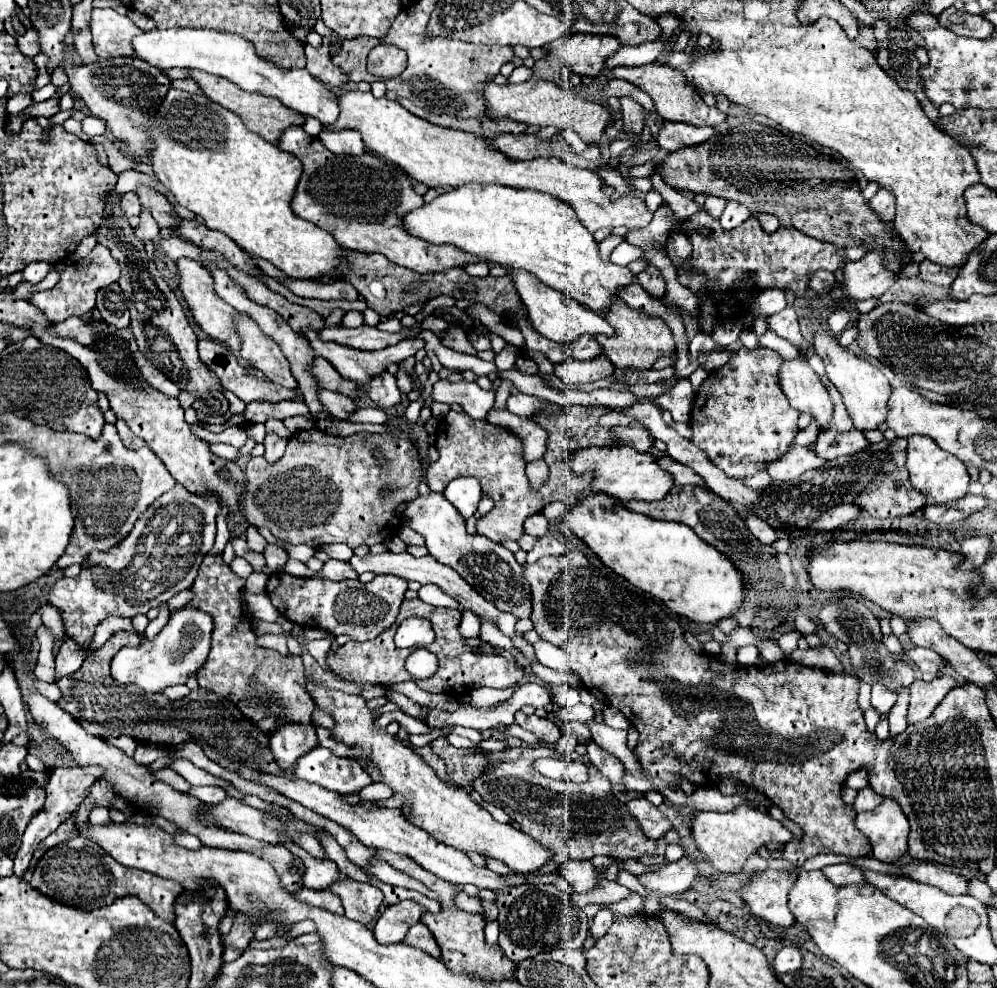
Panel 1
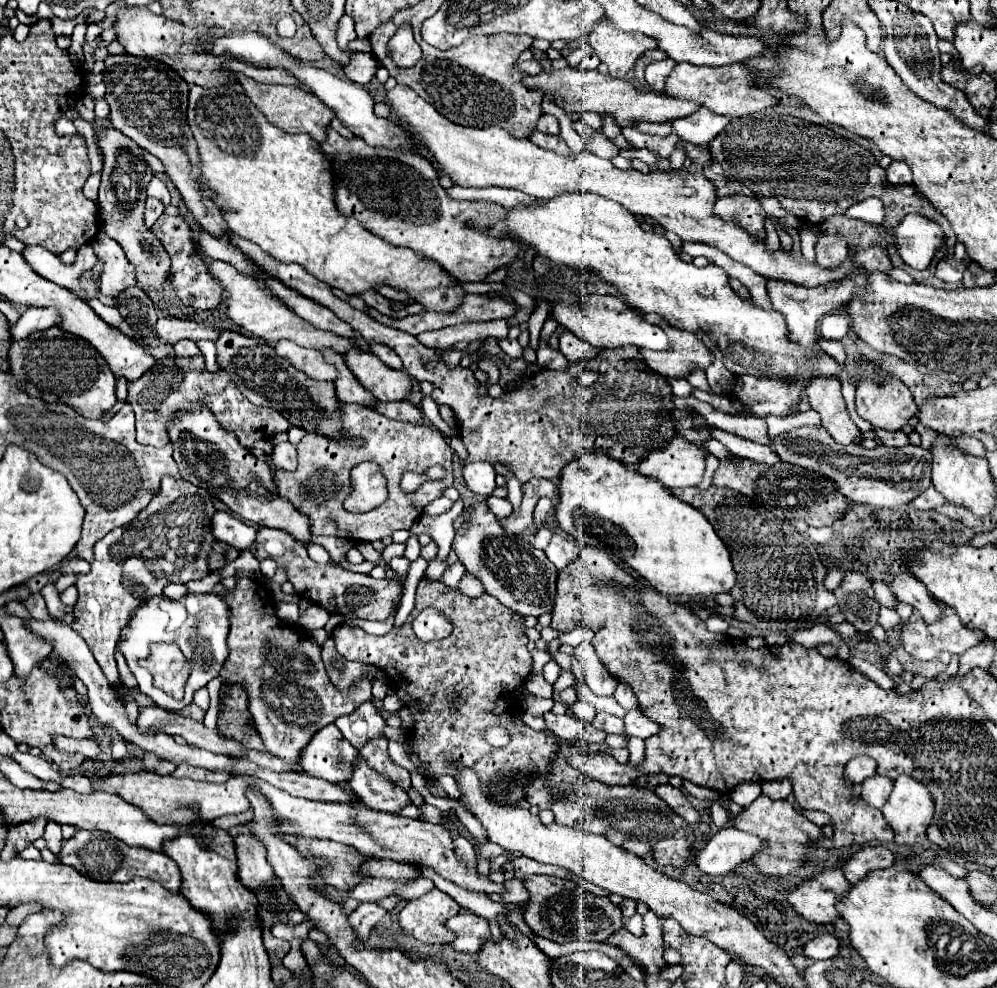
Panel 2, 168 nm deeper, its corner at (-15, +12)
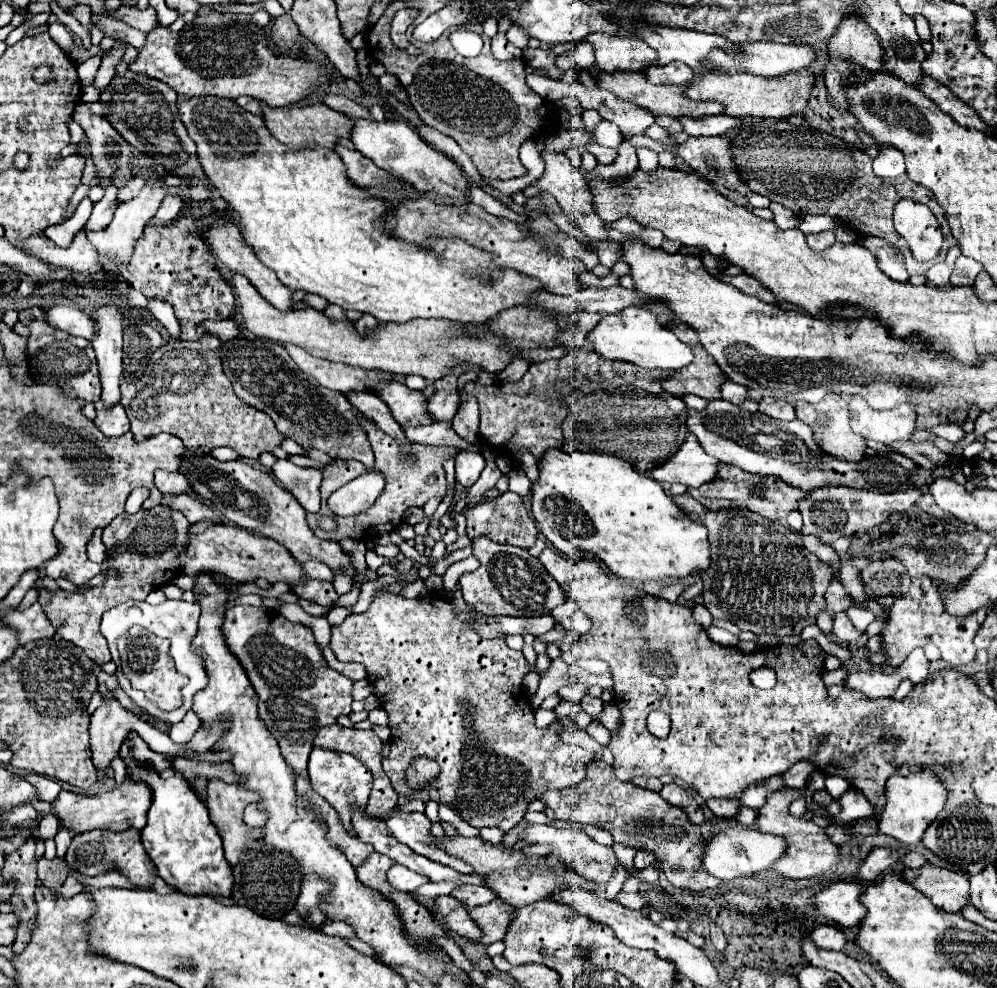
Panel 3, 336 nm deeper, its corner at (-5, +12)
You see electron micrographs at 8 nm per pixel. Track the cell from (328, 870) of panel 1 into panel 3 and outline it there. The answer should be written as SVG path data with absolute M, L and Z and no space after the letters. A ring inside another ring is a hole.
M395 864L395 866L387 872L387 880L389 880L389 884L391 884L393 888L397 888L397 890L401 890L401 892L415 892L421 884L429 882L427 876L417 874L417 872L413 872L413 870L409 870L409 868L401 866L401 864Z

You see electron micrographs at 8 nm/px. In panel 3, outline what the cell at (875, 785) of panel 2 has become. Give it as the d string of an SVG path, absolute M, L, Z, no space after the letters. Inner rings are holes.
M851 788L847 790L841 798L839 798L839 806L841 806L841 812L837 816L831 818L833 824L849 824L853 820L859 820L859 818L869 818L873 816L873 806L865 800L865 796L861 796L859 790Z

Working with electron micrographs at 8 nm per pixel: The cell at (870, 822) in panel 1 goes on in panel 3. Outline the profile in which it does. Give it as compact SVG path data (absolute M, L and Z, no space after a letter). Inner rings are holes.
M921 768L919 772L911 772L909 776L891 776L887 780L887 806L877 824L879 832L897 838L903 844L915 844L921 840L929 824L937 820L939 812L945 808L947 798L947 786L931 768Z

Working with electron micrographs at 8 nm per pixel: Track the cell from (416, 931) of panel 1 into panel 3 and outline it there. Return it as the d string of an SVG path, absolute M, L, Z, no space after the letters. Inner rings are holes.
M495 898L493 902L485 904L485 906L475 906L469 910L471 918L481 926L483 930L483 938L479 940L481 944L493 944L497 940L503 940L515 914L513 914L513 906L505 904L503 900Z

